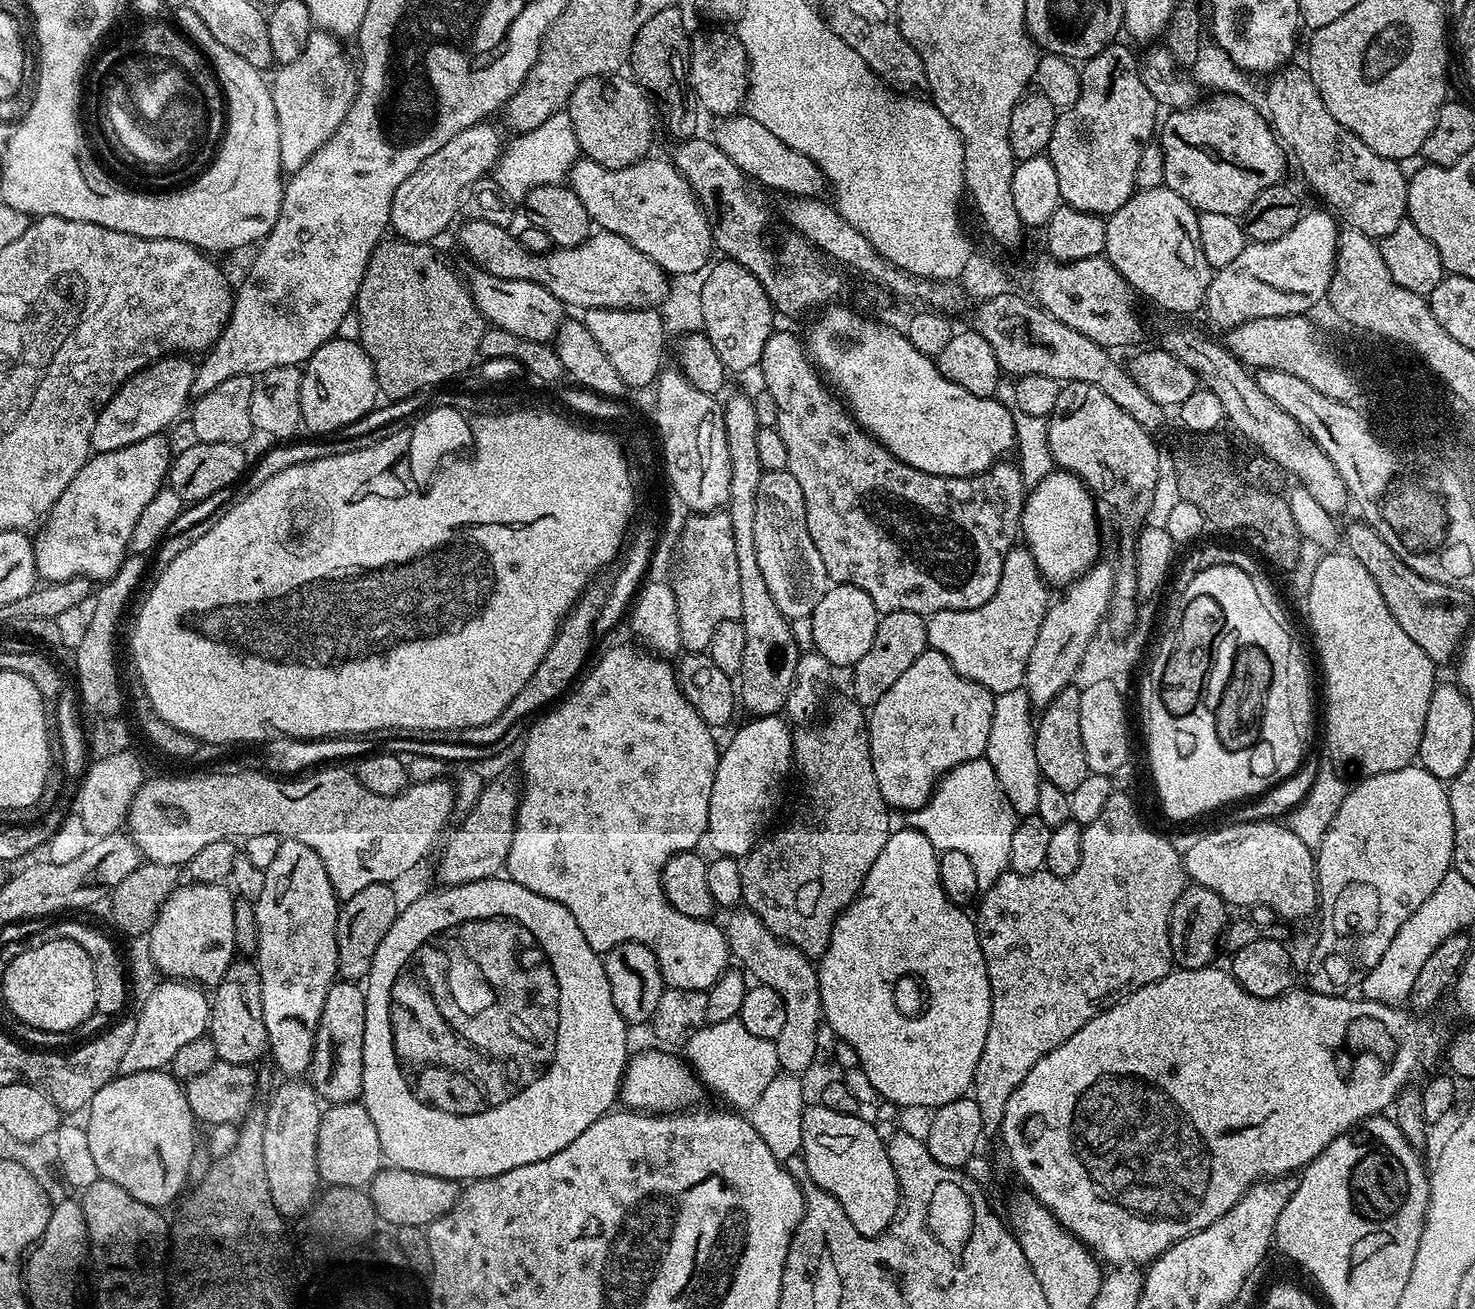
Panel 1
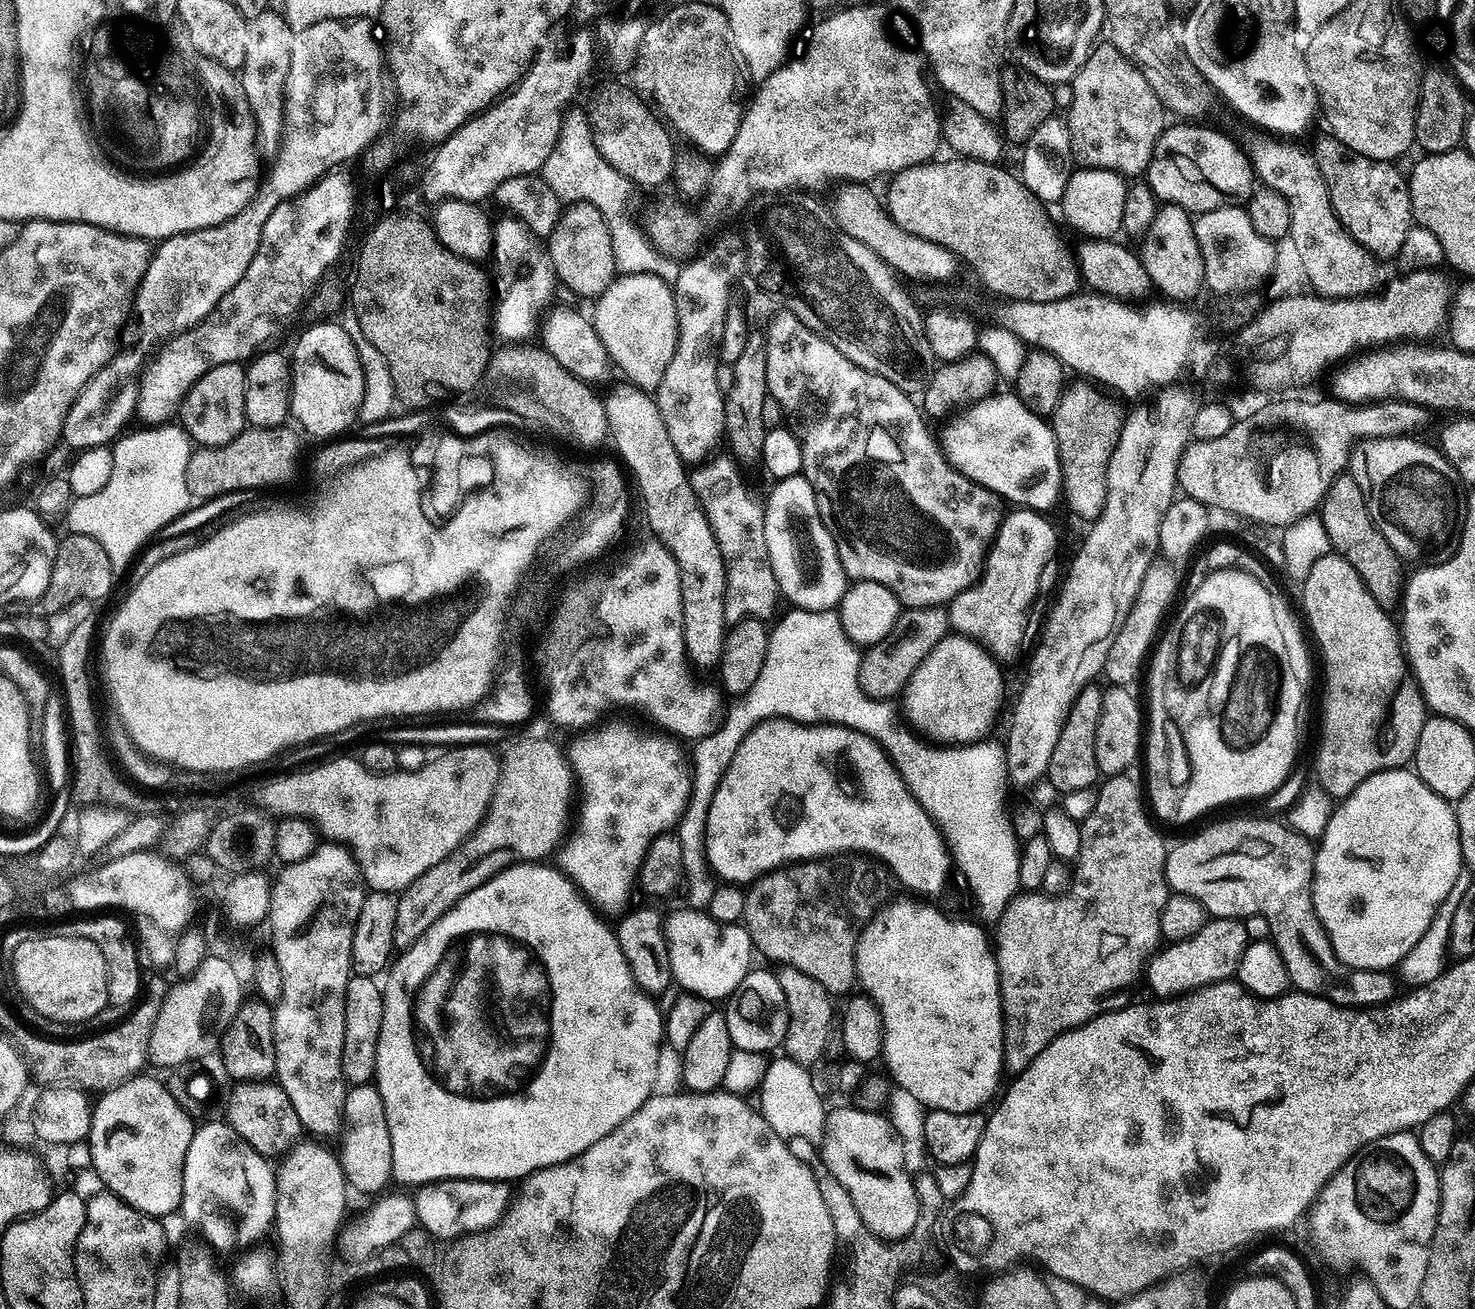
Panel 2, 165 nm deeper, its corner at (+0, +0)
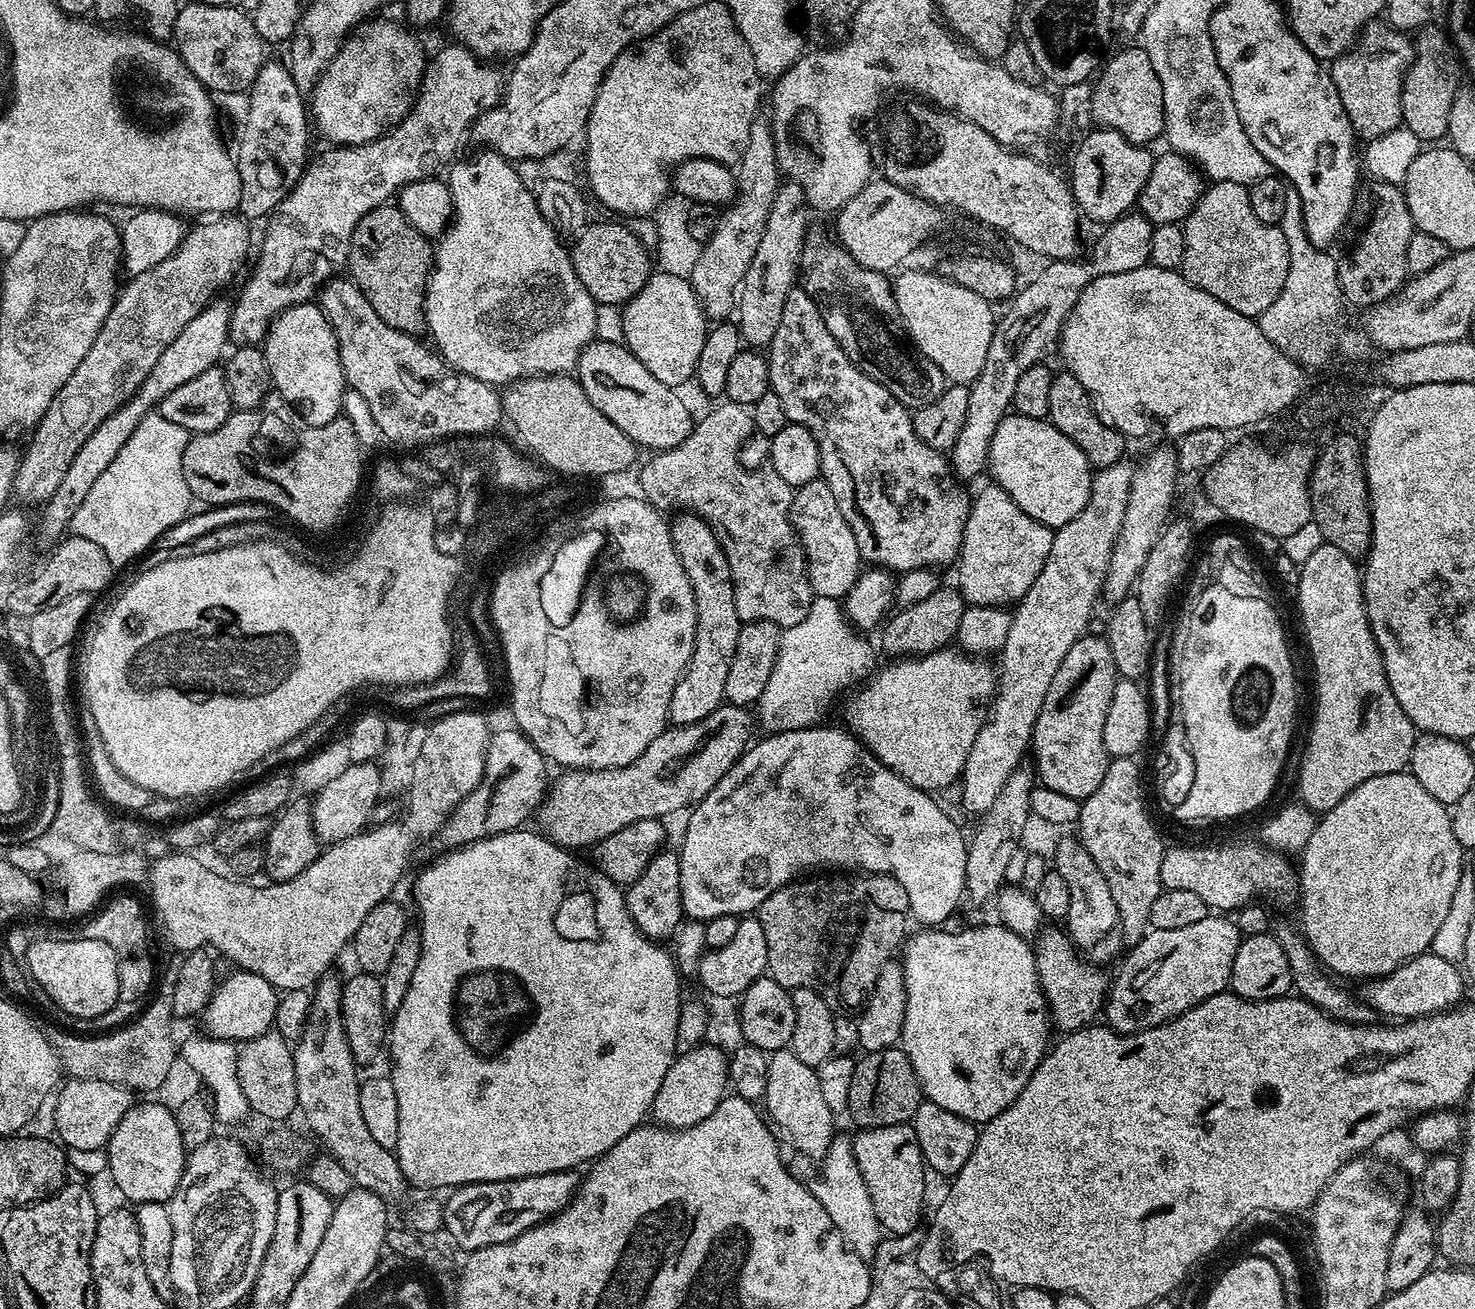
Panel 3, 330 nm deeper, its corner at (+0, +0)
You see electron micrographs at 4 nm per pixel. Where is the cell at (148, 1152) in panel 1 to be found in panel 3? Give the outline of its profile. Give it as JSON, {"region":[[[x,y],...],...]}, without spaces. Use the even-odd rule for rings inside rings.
{"region":[[[157,1102],[150,1104],[133,1103],[132,1107],[120,1122],[118,1122],[114,1134],[108,1140],[107,1175],[112,1175],[116,1188],[132,1200],[133,1205],[145,1204],[146,1202],[158,1202],[163,1204],[172,1199],[176,1193],[176,1187],[184,1173],[186,1149],[182,1142],[182,1135],[178,1132],[178,1122],[175,1121],[175,1111]]]}

